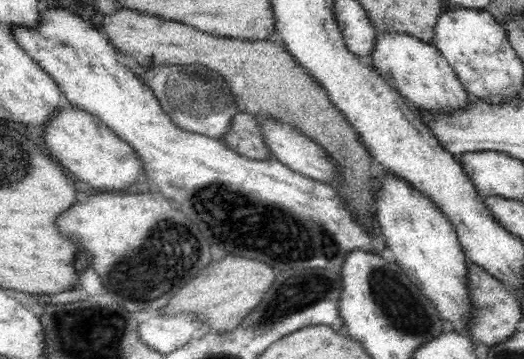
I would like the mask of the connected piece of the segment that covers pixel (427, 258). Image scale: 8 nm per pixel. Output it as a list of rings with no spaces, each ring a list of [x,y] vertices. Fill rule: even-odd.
[[[385,171],[381,176],[374,178],[378,180],[378,193],[374,193],[376,202],[376,223],[381,226],[381,234],[385,237],[385,245],[392,251],[394,261],[404,273],[414,281],[420,291],[428,298],[438,310],[442,319],[451,321],[452,332],[470,334],[470,325],[474,321],[474,301],[470,294],[467,257],[460,245],[458,234],[453,222],[442,213],[442,210],[428,197],[424,196],[418,189],[408,184],[406,180],[392,176]]]

